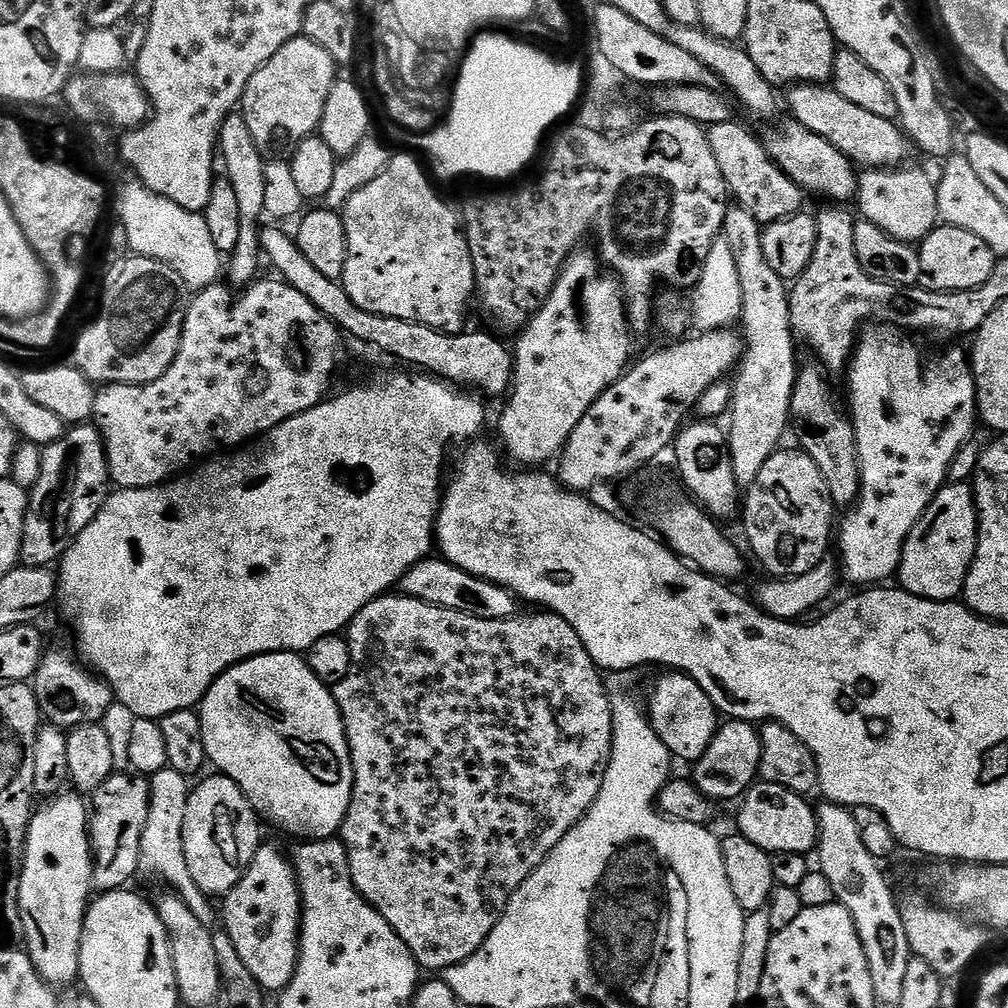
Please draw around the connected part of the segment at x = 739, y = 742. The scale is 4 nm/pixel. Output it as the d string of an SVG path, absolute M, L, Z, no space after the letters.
M727 719L721 723L714 740L700 760L693 765L693 784L713 802L739 799L755 783L761 764L761 740L751 721Z

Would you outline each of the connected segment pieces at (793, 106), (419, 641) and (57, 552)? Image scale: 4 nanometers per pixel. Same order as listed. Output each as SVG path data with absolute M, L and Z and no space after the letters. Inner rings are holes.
M797 84L788 96L788 108L791 119L797 120L806 130L826 138L830 146L837 148L847 156L853 165L864 170L873 168L893 169L903 165L908 156L910 141L899 123L878 118L866 110L854 106L854 102L846 102L842 94L838 94L831 86L819 84Z
M385 594L377 600L369 602L352 619L346 629L346 639L350 646L350 674L346 674L346 678L342 678L342 682L334 685L334 695L338 702L338 710L342 714L344 733L350 750L352 797L350 806L346 810L344 825L340 827L338 836L344 842L354 886L362 894L362 898L366 902L370 902L370 906L374 906L374 910L378 910L378 914L382 914L382 918L386 918L386 922L390 922L390 930L394 930L394 934L398 934L398 938L402 938L402 942L406 942L410 954L414 954L417 964L424 970L428 970L428 968L443 970L454 966L458 962L470 958L470 954L474 954L474 950L478 950L482 946L482 942L486 942L490 930L494 930L498 918L506 910L506 906L512 895L518 890L518 886L522 886L522 882L526 882L526 878L530 878L530 874L534 874L534 870L538 870L538 866L542 866L542 862L550 854L550 850L554 850L554 846L558 846L558 842L562 842L562 838L566 838L568 831L590 810L590 806L598 798L608 763L612 757L612 696L604 689L603 678L605 679L605 677L602 675L601 669L597 668L596 663L590 658L590 654L586 654L586 646L582 642L582 638L578 638L578 634L574 634L574 626L570 626L570 622L566 622L561 616L547 610L540 610L535 614L537 616L517 614L508 620L487 620L486 618L474 618L470 614L462 614L458 610L427 604L418 598L410 598L403 594Z
M85 422L69 427L58 438L42 448L42 474L28 492L28 509L20 535L21 565L46 568L55 565L64 551L71 546L94 522L98 510L110 495L110 477L104 439L95 423Z

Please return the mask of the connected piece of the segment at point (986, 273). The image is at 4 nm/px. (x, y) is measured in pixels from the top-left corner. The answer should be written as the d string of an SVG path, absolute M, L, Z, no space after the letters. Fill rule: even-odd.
M940 224L929 236L919 241L918 251L922 262L919 287L931 292L957 292L974 290L994 274L998 256L993 248L986 246L982 238L970 234L970 230L958 230L958 226Z

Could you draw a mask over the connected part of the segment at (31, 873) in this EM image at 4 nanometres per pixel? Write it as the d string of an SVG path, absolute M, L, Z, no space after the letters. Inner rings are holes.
M57 794L33 811L24 838L18 886L23 947L40 977L53 986L79 981L84 915L94 892L92 842L88 839L90 808L79 795L68 795Z

